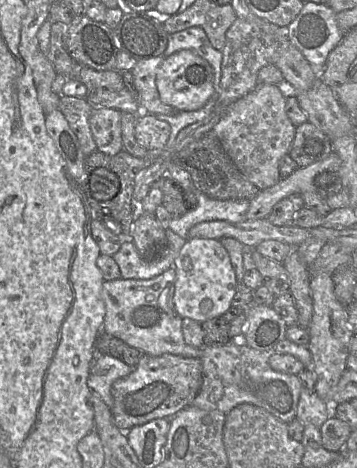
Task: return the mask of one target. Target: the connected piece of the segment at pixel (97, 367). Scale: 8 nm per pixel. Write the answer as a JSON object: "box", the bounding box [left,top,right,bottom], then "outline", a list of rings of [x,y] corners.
{"box":[87,354,133,410],"outline":[[[97,354],[90,367],[87,385],[111,410],[114,404],[112,396],[114,382],[129,375],[132,371],[133,368],[113,356]]]}

